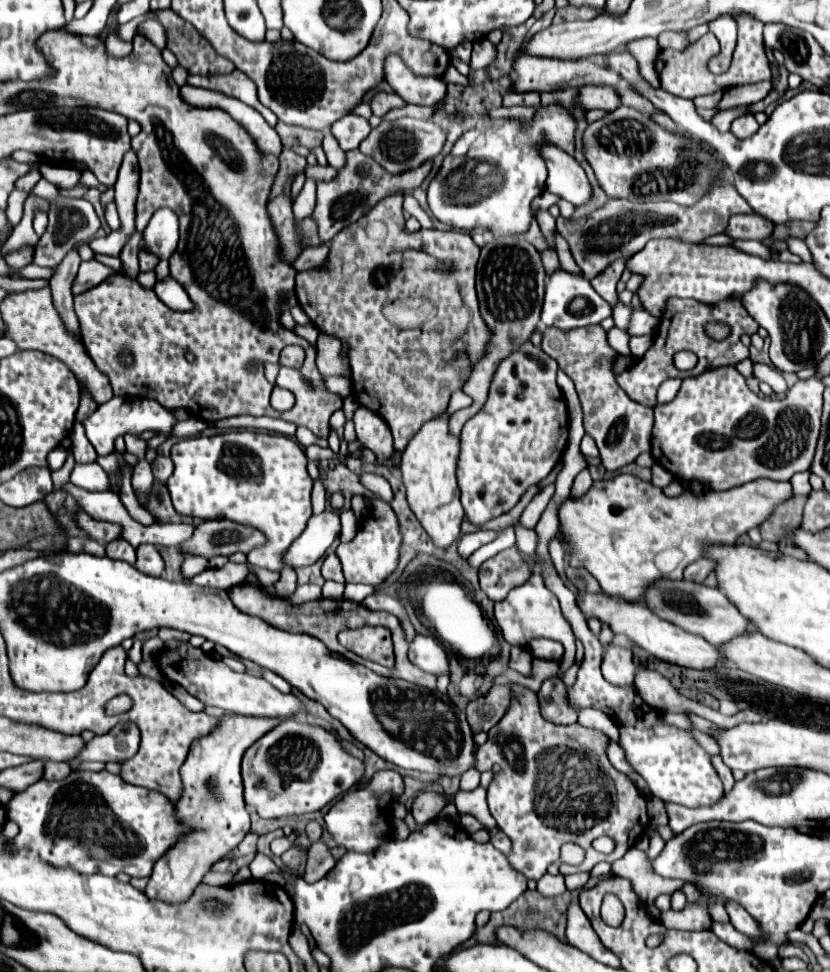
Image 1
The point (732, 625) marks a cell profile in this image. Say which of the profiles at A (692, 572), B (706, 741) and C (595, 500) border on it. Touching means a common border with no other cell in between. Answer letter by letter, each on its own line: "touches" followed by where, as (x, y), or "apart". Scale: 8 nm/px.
A: touches (691, 581)
B: apart
C: touches (654, 582)

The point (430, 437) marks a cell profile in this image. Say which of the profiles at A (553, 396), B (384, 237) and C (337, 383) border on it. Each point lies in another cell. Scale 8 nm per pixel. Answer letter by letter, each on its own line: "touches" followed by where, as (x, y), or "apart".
A: touches (456, 477)
B: touches (421, 427)
C: apart

